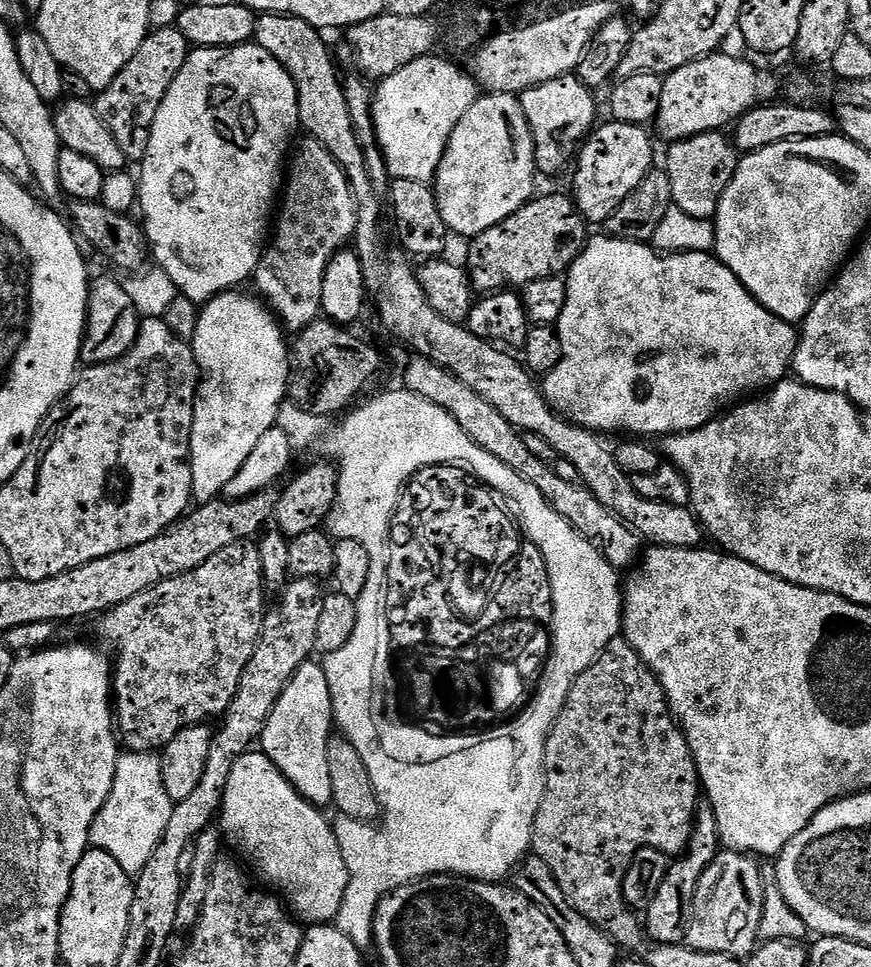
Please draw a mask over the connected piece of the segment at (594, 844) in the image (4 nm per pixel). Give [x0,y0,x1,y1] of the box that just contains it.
[531,638,702,949]

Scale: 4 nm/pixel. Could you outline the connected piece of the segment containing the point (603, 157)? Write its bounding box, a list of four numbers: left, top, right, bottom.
[570,122,653,225]

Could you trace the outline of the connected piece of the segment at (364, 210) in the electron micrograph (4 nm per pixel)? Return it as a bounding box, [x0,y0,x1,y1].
[254,12,706,548]

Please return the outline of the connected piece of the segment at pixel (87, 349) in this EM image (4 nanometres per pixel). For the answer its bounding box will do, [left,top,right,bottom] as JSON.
[80,275,141,365]

